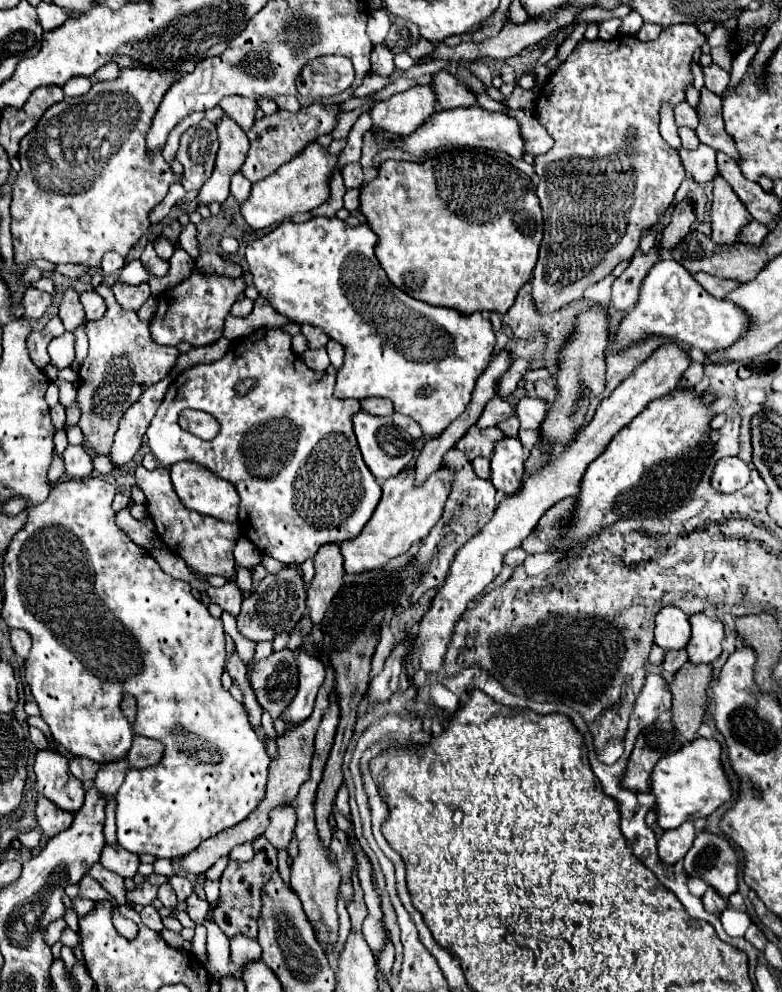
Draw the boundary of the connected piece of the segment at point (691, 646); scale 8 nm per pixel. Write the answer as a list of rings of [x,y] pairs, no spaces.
[[[710,614],[690,616],[692,636],[686,644],[688,662],[692,664],[712,664],[722,652],[724,624]]]

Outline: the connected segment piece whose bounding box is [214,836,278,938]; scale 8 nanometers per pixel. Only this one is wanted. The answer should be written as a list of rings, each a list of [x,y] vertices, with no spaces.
[[[264,836],[260,840],[252,842],[254,846],[254,858],[248,862],[236,862],[230,860],[222,878],[220,878],[220,906],[214,910],[214,922],[220,926],[220,930],[232,938],[236,932],[242,932],[246,936],[256,936],[258,934],[258,914],[262,908],[260,902],[260,888],[270,880],[272,872],[276,872],[278,862],[276,862],[276,848],[268,844]]]

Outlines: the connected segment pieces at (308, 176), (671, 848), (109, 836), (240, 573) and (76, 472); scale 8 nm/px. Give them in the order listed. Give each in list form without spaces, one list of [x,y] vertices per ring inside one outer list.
[[[318,142],[308,144],[302,156],[292,158],[290,162],[282,164],[282,168],[276,170],[272,176],[252,184],[248,200],[240,204],[242,218],[252,230],[262,230],[268,226],[282,224],[284,220],[290,220],[298,212],[310,212],[312,208],[328,200],[330,196],[328,182],[336,164],[338,164],[338,158],[328,154],[328,148],[322,148]]]
[[[684,822],[680,828],[666,830],[658,840],[658,858],[664,864],[676,864],[684,856],[684,852],[688,852],[688,848],[692,846],[694,836],[696,832],[692,822]]]
[[[111,796],[107,800],[105,807],[104,836],[106,844],[116,843],[116,818],[115,818],[116,800]]]
[[[235,565],[237,568],[237,584],[241,590],[250,590],[252,589],[252,579],[251,572],[247,568],[242,568],[241,566]]]
[[[72,446],[64,450],[64,462],[66,462],[66,472],[72,478],[88,478],[92,472],[92,458],[82,446]]]

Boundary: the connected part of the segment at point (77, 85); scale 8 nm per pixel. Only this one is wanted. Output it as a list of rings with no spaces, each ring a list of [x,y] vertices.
[[[78,76],[78,78],[70,78],[70,80],[62,86],[62,90],[64,90],[66,96],[82,96],[82,94],[86,94],[86,92],[90,90],[90,86],[92,86],[90,78]]]

